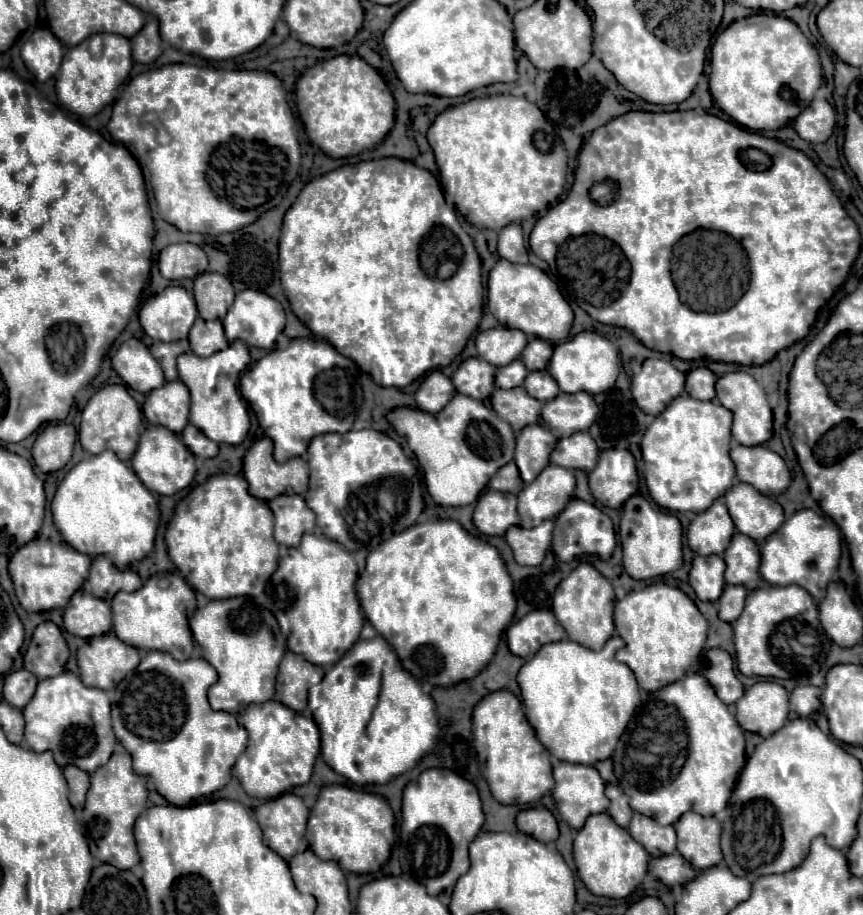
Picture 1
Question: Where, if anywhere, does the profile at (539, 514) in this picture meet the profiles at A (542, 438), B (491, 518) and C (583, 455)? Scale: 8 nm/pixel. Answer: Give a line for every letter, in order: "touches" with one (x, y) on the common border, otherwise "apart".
A: touches (537, 475)
B: touches (516, 505)
C: touches (562, 466)

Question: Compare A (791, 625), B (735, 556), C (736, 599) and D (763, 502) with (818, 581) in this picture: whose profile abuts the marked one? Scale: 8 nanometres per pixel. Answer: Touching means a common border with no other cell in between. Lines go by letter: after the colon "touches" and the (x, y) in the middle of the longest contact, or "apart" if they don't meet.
A: touches (796, 585)
B: touches (760, 562)
C: apart
D: touches (774, 532)

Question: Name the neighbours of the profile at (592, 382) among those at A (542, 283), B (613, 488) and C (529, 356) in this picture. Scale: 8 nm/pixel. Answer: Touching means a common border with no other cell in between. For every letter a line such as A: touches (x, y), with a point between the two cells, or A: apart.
A: touches (562, 340)
B: apart
C: touches (551, 357)

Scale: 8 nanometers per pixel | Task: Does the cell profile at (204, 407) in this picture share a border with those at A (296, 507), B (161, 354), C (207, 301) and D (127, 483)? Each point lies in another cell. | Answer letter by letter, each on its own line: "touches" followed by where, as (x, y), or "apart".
A: apart
B: touches (176, 362)
C: apart
D: apart

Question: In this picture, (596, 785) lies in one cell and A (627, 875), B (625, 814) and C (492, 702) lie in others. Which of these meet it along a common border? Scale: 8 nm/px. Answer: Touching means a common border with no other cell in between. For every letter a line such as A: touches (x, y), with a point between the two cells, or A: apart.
A: touches (588, 818)
B: touches (606, 796)
C: touches (553, 777)

